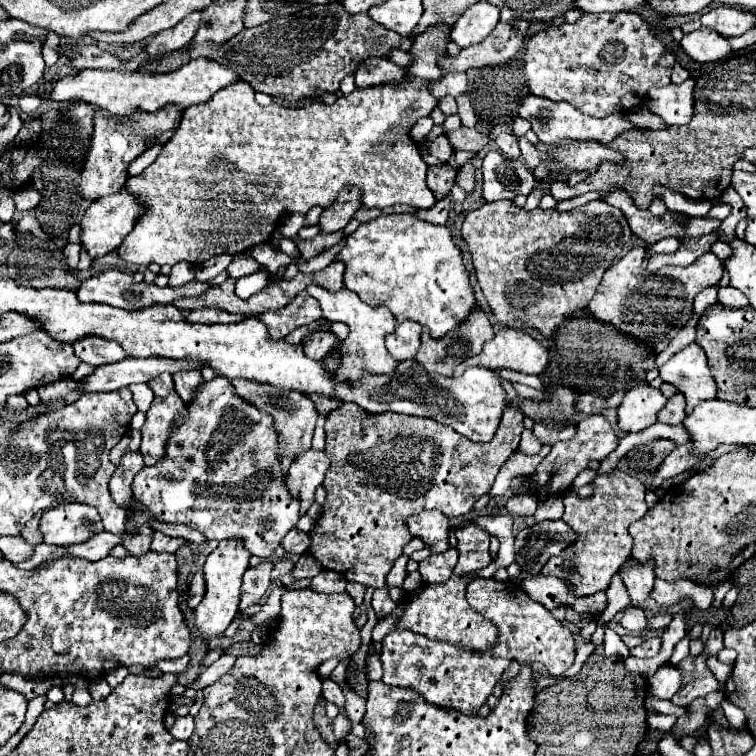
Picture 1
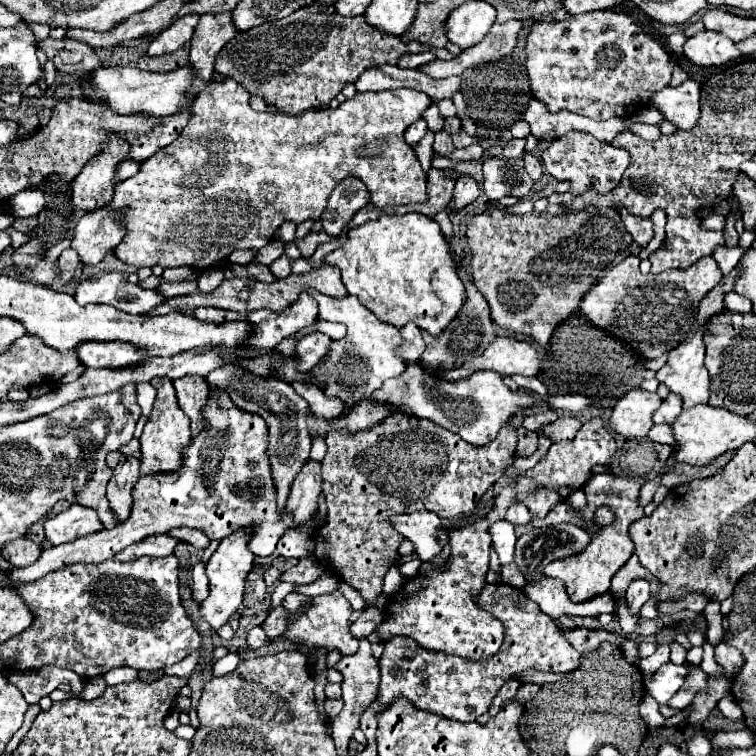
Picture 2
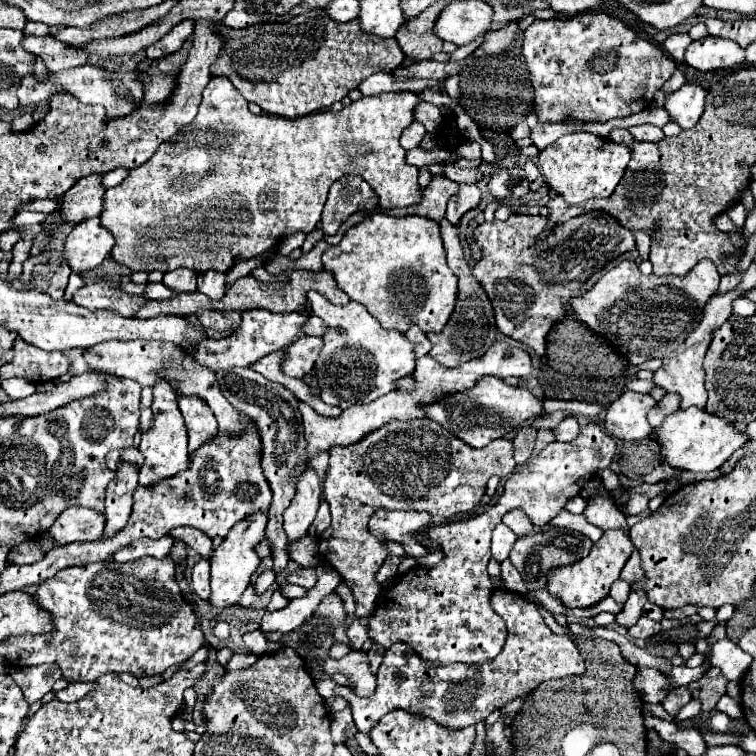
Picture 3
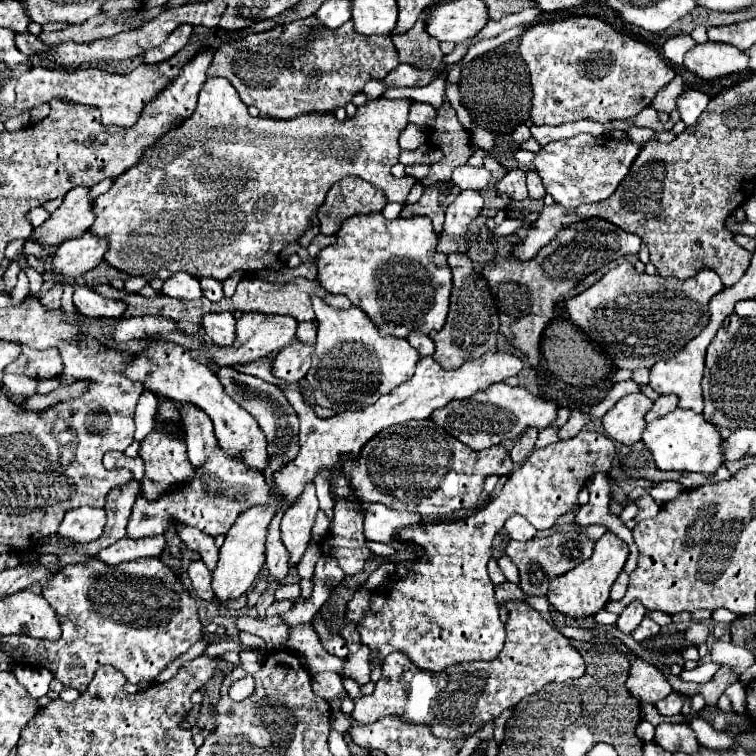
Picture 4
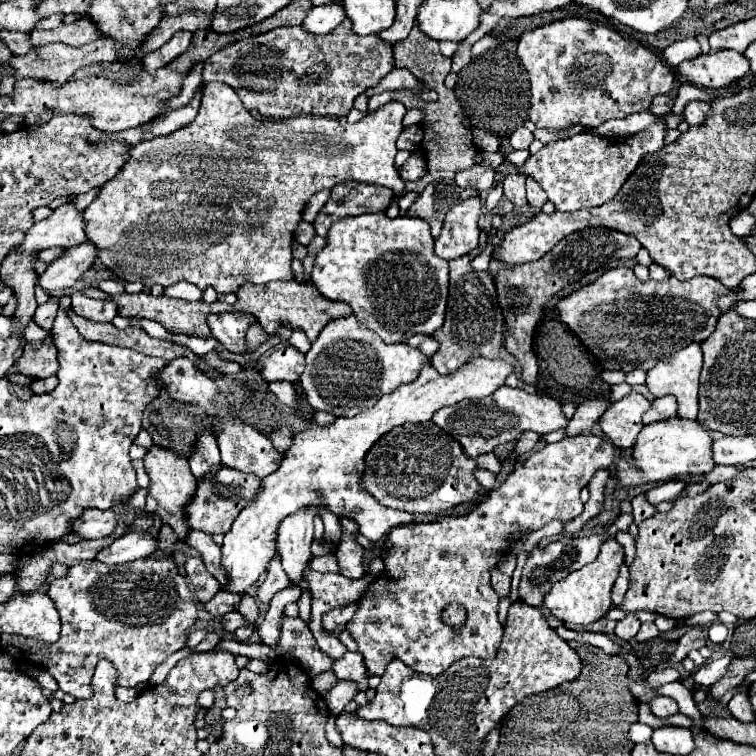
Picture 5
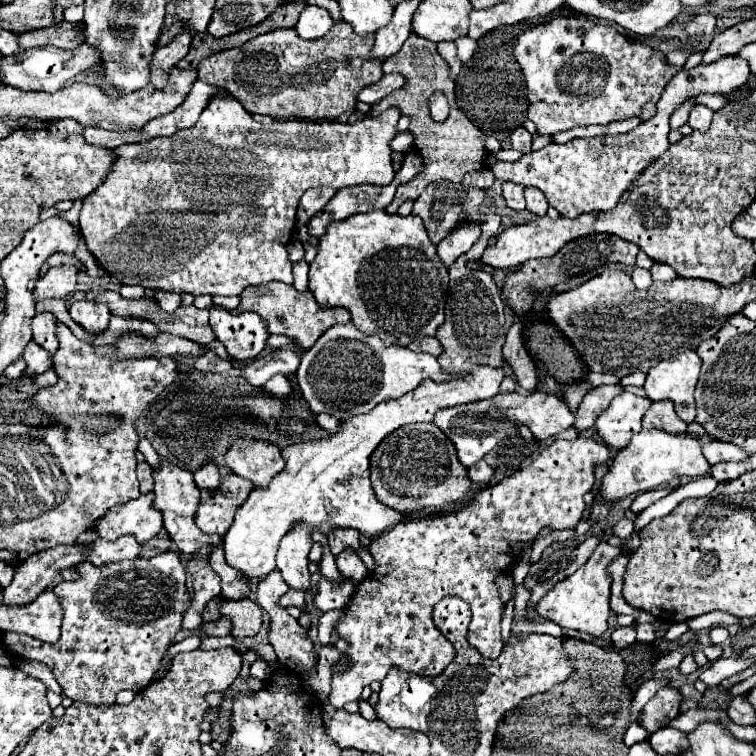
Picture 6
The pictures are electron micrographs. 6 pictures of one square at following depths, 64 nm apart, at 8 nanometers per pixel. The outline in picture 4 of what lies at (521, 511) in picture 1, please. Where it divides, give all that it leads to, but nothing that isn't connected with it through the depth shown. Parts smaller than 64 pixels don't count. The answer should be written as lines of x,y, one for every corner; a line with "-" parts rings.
510,516
504,524
506,532
510,534
512,540
528,540
532,536
536,536
536,528
532,528
532,524
528,524
522,516

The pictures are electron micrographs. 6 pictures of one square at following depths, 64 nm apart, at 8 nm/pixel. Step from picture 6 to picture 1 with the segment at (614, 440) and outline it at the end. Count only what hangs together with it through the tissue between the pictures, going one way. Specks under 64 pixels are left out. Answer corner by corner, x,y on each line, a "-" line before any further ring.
648,382
634,386
626,392
620,408
618,422
626,432
640,432
652,426
658,420
658,412
664,408
666,398
658,388
652,388

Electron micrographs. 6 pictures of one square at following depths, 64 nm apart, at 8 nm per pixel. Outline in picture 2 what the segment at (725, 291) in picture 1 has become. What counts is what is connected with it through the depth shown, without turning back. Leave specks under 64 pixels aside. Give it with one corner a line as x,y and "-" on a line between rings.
734,290
724,294
724,306
726,306
726,310
732,310
732,312
750,312
752,310
750,300
740,296
740,294
736,294

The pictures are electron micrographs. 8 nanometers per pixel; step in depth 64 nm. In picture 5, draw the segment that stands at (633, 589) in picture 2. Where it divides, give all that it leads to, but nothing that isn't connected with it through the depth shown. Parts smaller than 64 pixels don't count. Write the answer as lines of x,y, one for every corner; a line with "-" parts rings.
626,612
626,618
622,618
618,624
616,624
616,636
622,638
622,640
632,640
636,636
640,628
640,620
636,618
634,612

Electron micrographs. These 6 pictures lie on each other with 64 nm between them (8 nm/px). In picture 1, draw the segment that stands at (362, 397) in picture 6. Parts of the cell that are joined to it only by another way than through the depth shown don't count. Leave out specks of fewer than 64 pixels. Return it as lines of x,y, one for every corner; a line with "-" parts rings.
310,284
308,294
314,296
320,302
322,308
322,316
330,322
344,322
350,326
350,334
344,342
338,344
338,350
342,354
342,366
338,368
344,378
358,378
358,374
362,374
360,370
368,370
372,374
392,374
396,368
396,360
390,356
390,352
384,346
384,336
390,334
396,326
396,318
392,316
392,312
388,312
386,306
370,306
364,304
356,292
342,288
340,292
328,292
326,288
320,288
316,284

